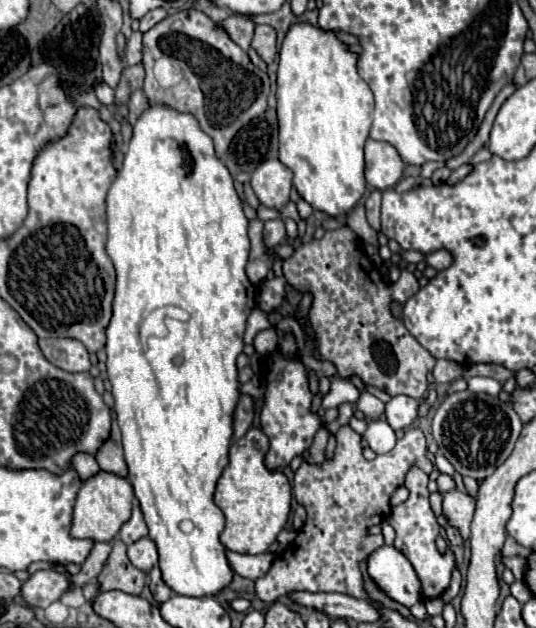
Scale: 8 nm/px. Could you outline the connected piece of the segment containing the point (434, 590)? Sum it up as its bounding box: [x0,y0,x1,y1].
[387,467,455,599]

